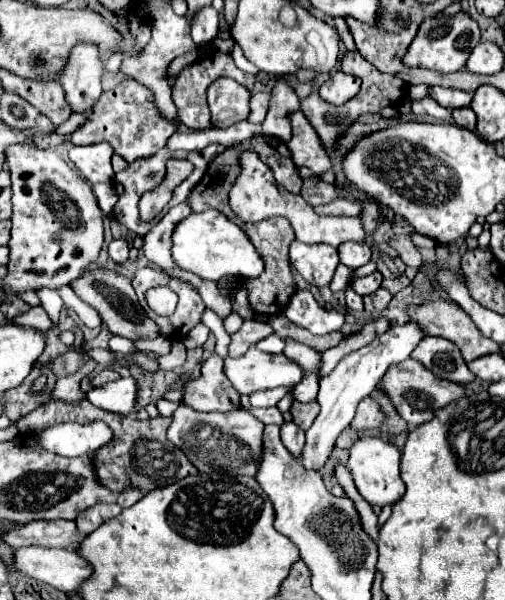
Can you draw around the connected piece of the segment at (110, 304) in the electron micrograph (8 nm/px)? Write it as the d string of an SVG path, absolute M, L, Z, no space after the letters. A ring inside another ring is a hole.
M105 267L85 269L81 273L81 277L73 279L71 289L77 293L77 297L81 301L89 303L99 313L101 321L109 327L109 331L113 335L121 335L121 337L127 337L127 339L147 339L147 337L157 337L159 335L157 325L139 311L135 291L131 287L131 281L125 275L121 275L113 269L105 269Z

